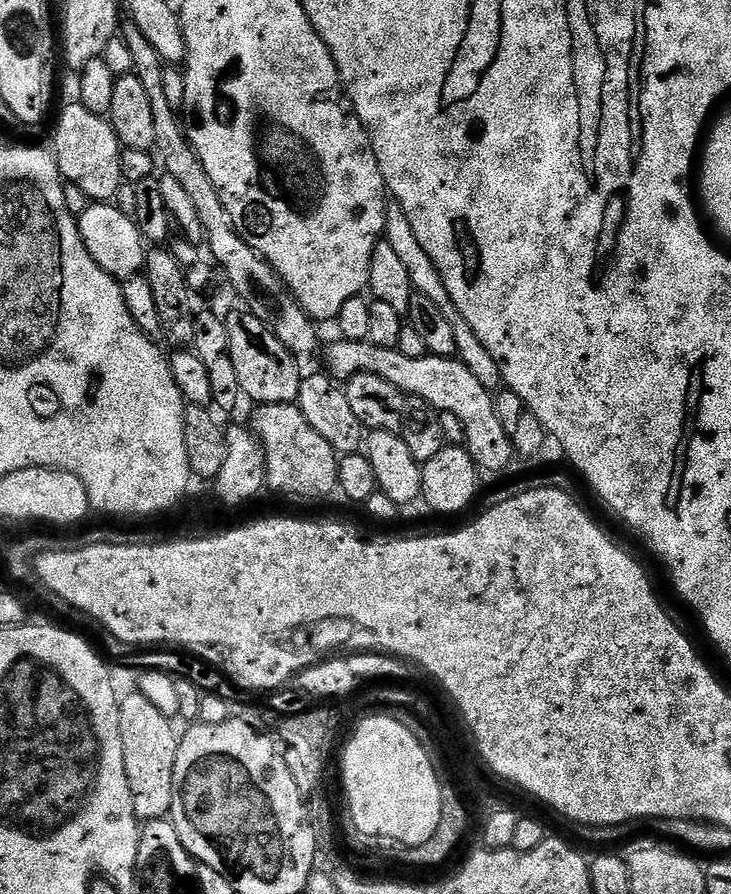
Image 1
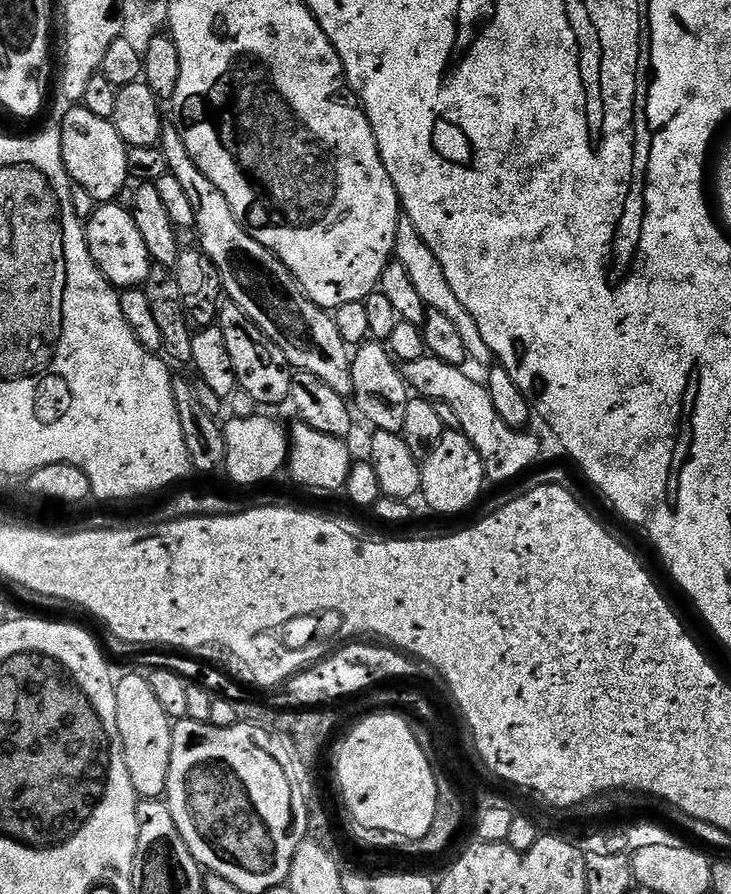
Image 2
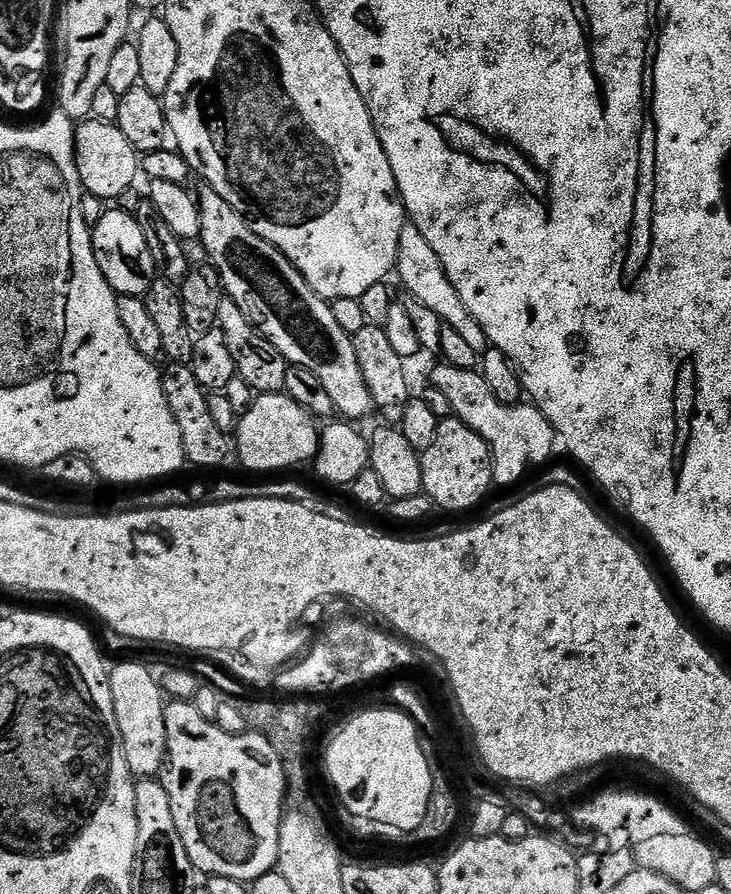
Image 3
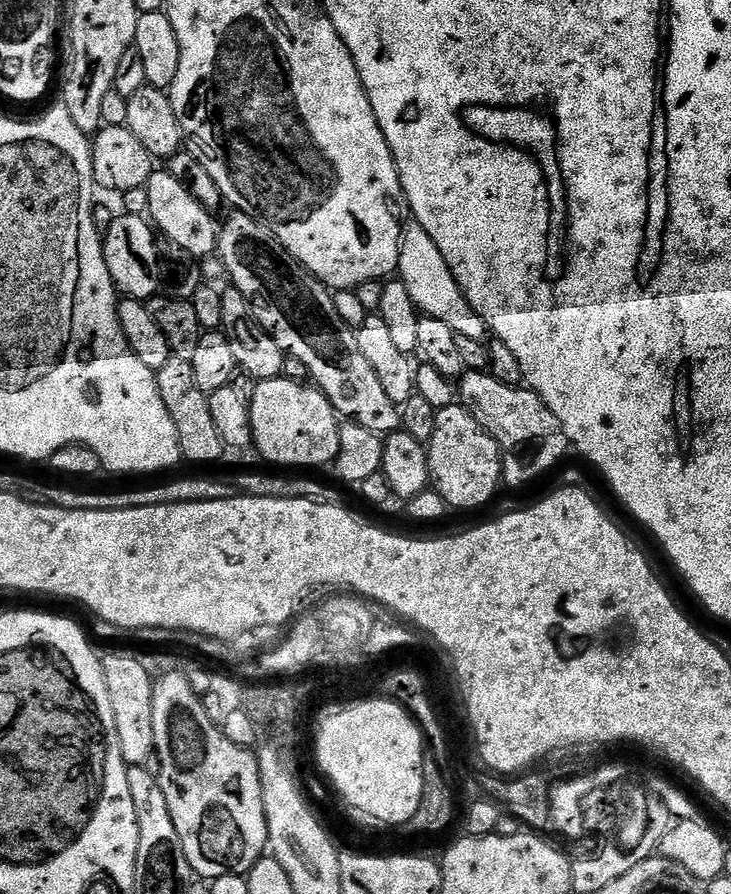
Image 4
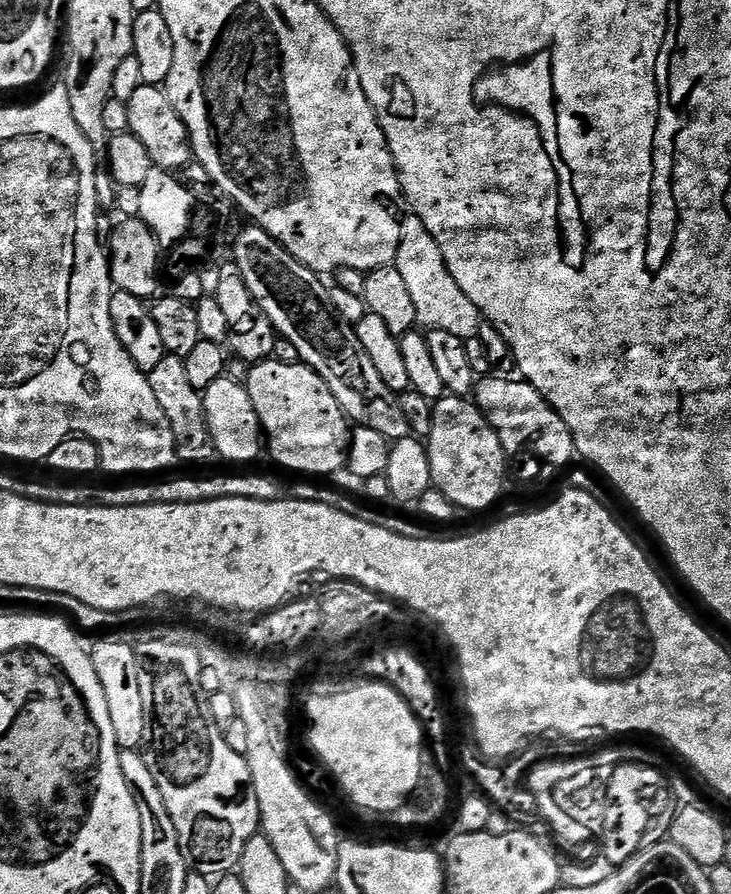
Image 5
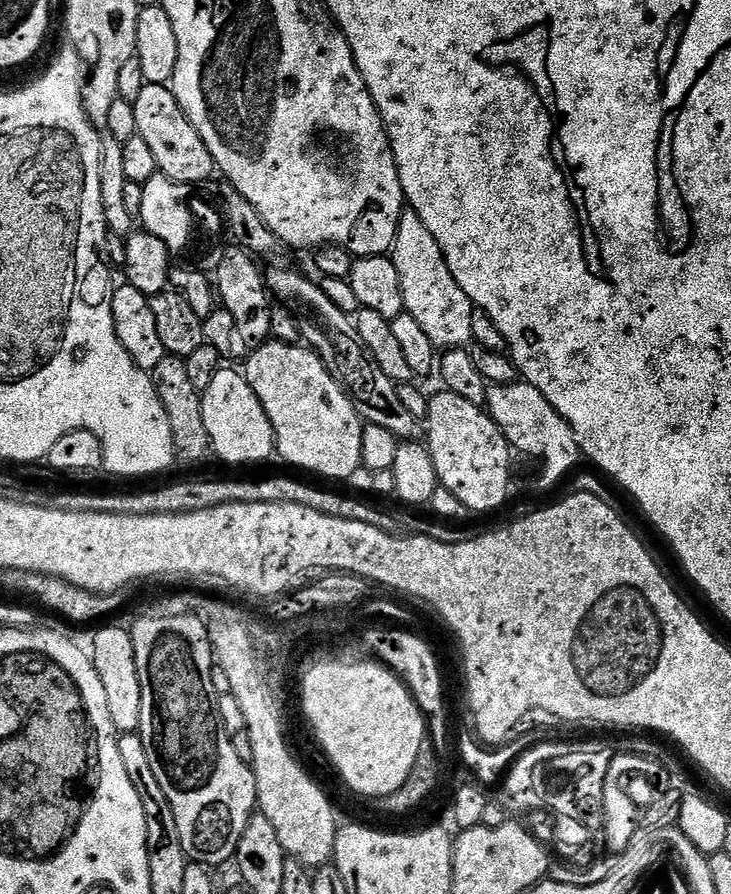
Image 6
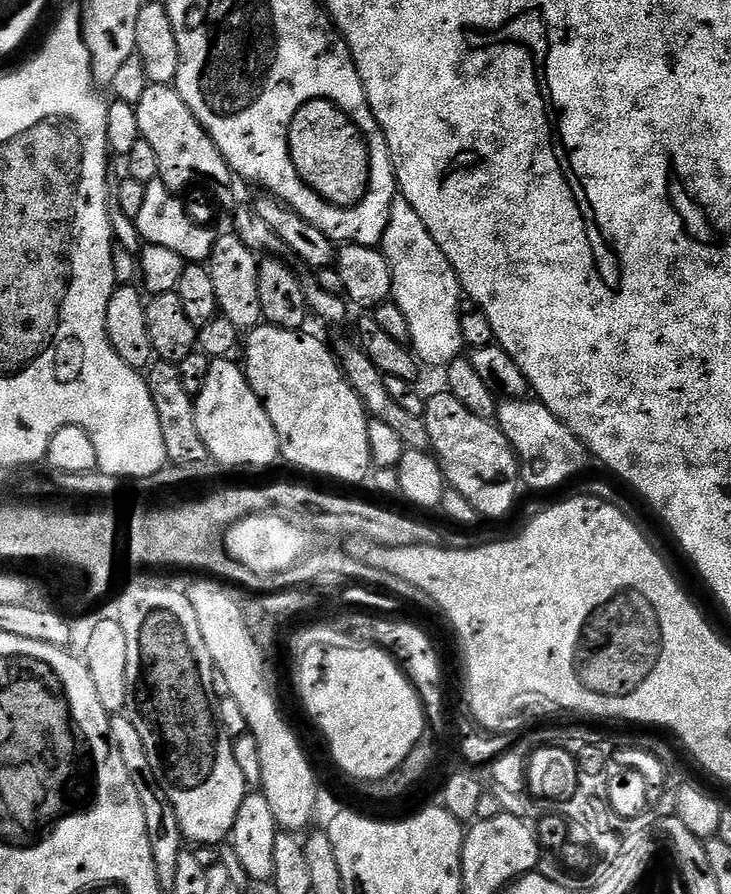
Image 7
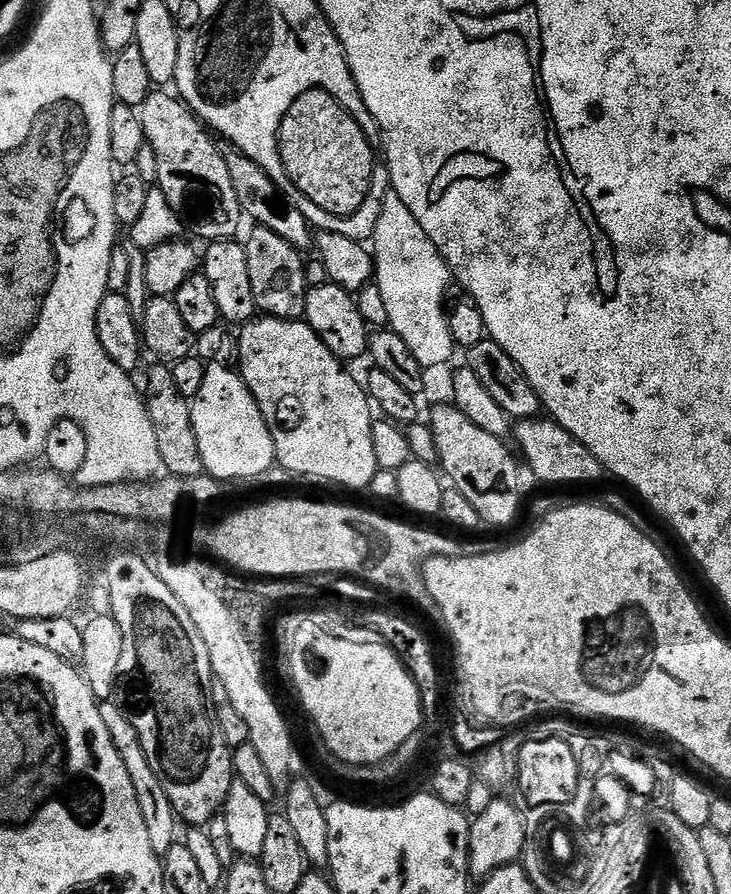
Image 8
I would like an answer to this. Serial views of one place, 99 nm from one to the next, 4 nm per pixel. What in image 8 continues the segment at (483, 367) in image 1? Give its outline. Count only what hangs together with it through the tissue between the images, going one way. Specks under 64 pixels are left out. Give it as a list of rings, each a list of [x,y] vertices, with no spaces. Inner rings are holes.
[[[390,190],[384,196],[382,210],[378,214],[378,226],[374,226],[374,234],[370,238],[370,251],[376,261],[374,284],[380,289],[382,302],[386,302],[387,327],[394,334],[398,334],[398,338],[402,338],[406,346],[410,346],[414,358],[418,358],[423,368],[449,363],[453,359],[452,352],[457,351],[457,346],[452,341],[448,312],[446,307],[444,308],[444,295],[448,292],[448,280],[450,284],[448,263],[444,261],[442,254],[434,246],[434,242],[430,242],[418,218],[410,214],[410,206],[406,206],[406,202],[402,202],[402,198],[398,198],[398,194],[394,191]]]

